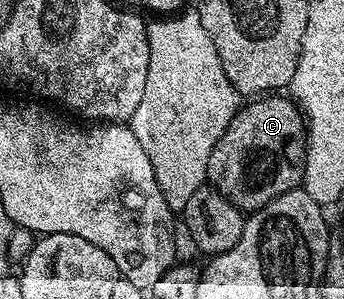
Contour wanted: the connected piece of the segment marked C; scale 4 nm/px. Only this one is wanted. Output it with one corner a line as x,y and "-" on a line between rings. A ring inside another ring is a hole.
263,95
248,101
217,139
207,176
210,184
238,209
258,211
281,194
300,188
305,164
305,118
287,95

